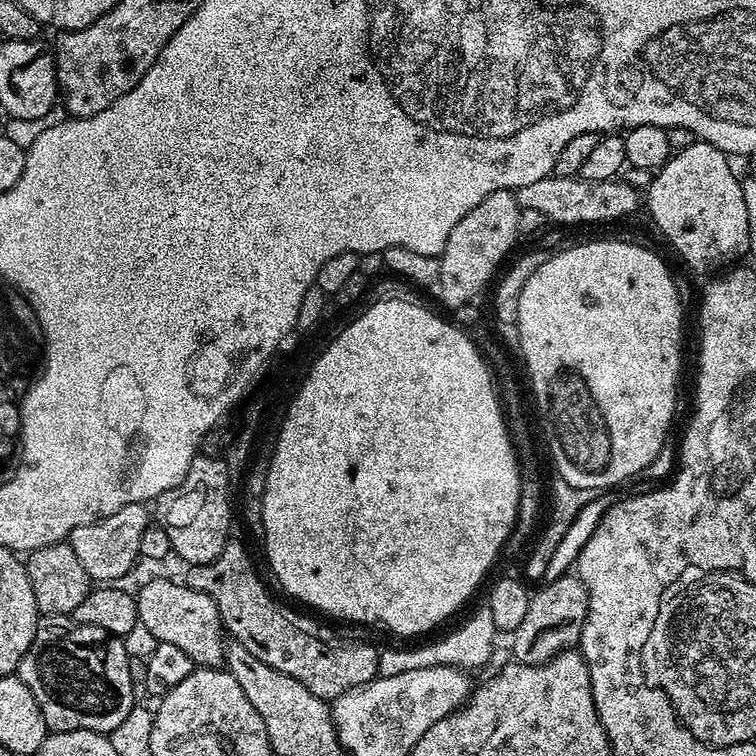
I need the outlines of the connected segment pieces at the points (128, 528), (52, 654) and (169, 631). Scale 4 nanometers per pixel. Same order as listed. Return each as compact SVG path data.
M144 504L122 506L114 514L101 520L78 526L68 535L66 543L74 550L74 555L82 561L86 574L94 582L120 582L124 575L141 559L142 534L150 526L150 512Z
M48 622L45 624L48 624L45 628L44 625L37 627L36 637L22 658L18 675L22 682L26 682L26 686L30 686L30 690L34 694L34 702L38 702L38 710L42 710L42 718L46 722L46 726L54 732L90 730L91 732L111 734L121 724L122 718L126 718L126 714L130 714L130 710L134 707L134 700L132 700L132 667L134 667L134 664L126 654L126 646L123 639L118 636L112 636L98 626L86 626L75 622Z
M152 580L135 593L139 624L154 634L157 642L178 646L196 666L218 668L225 663L226 633L220 621L218 606L206 594L189 588L187 583Z

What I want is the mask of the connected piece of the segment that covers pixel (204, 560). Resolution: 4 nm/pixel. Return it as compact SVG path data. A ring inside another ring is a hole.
M197 455L193 460L186 478L174 486L174 490L166 490L154 501L154 516L158 519L159 527L166 530L166 538L170 538L170 546L175 555L185 560L185 565L208 564L228 545L232 528L232 480L228 477L228 468L223 459L214 456Z

